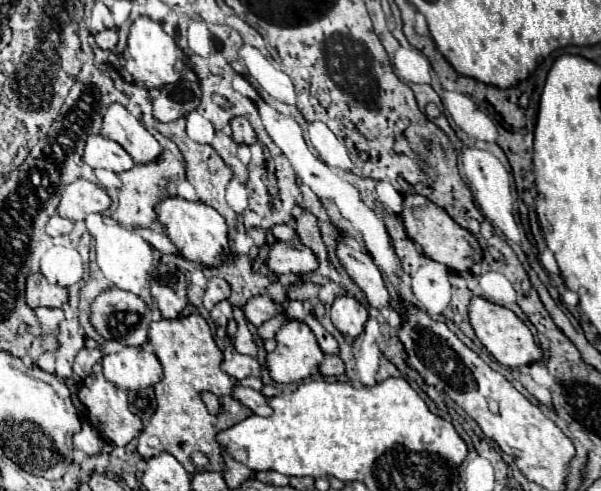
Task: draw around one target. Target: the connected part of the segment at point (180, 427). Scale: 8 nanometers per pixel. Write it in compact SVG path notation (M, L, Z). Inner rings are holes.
M190 314L176 320L162 318L160 322L152 322L148 326L148 340L164 368L164 378L154 386L158 408L138 438L138 452L142 458L156 456L158 452L170 452L190 474L200 470L224 470L222 448L218 448L214 436L222 428L230 428L230 424L236 424L242 416L250 416L252 412L242 408L242 404L230 396L230 388L234 388L236 380L220 370L222 352L214 342L208 322L200 314ZM202 390L210 390L218 396L218 414L208 414L200 400ZM194 452L204 452L208 456L208 466L198 468L192 462Z

